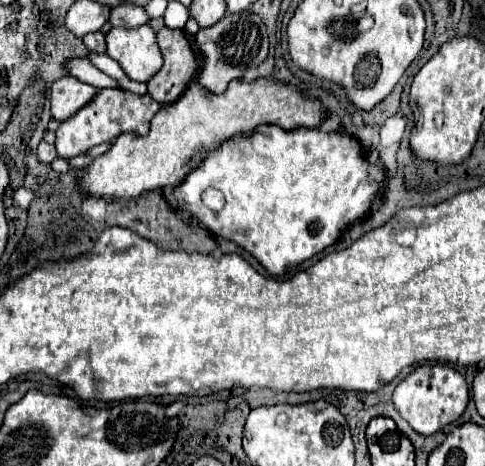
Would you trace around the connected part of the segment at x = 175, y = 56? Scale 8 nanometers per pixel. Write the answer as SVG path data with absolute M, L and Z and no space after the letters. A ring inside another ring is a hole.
M163 27L157 33L157 43L163 53L161 71L147 81L149 95L161 105L173 103L187 89L191 79L197 75L199 61L183 29Z

